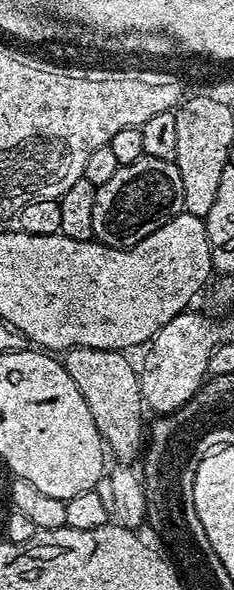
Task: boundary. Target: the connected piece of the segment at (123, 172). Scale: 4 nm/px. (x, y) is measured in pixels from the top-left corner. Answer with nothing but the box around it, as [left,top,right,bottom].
[94,156,184,248]

